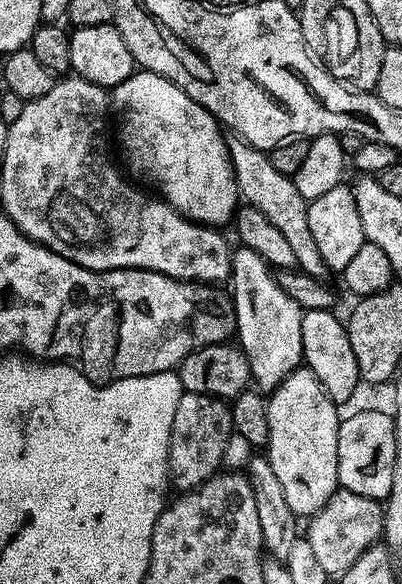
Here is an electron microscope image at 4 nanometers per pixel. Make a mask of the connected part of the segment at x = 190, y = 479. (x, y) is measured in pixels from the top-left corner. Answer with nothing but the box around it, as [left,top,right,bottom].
[167,392,233,491]

